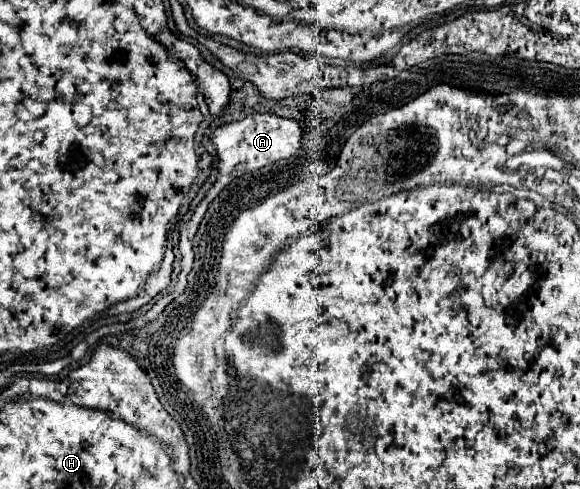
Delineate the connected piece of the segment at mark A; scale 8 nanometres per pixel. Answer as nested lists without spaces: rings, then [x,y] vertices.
[[[270,113],[250,115],[250,117],[244,117],[244,119],[240,119],[240,121],[232,121],[232,123],[226,123],[226,125],[216,127],[216,129],[212,131],[212,135],[210,135],[210,143],[214,145],[214,149],[216,149],[216,153],[218,153],[218,157],[220,157],[220,161],[218,161],[218,177],[216,177],[212,189],[206,193],[206,197],[204,197],[204,199],[200,201],[200,205],[196,207],[194,215],[190,217],[190,221],[186,221],[186,223],[180,227],[180,243],[178,243],[178,249],[180,249],[180,253],[182,253],[182,271],[180,271],[180,275],[178,275],[176,289],[174,289],[170,295],[164,295],[162,299],[158,299],[158,301],[152,305],[152,309],[150,309],[148,313],[144,313],[142,317],[138,317],[138,319],[134,319],[134,321],[130,321],[130,323],[124,325],[122,323],[114,323],[103,326],[103,328],[97,329],[100,331],[94,331],[88,335],[86,338],[86,352],[84,339],[83,342],[74,347],[70,352],[70,361],[72,361],[70,365],[82,359],[88,349],[90,349],[94,343],[99,342],[101,338],[110,334],[120,335],[124,333],[124,331],[128,331],[128,329],[134,329],[136,325],[144,325],[144,323],[148,323],[148,321],[154,321],[154,319],[164,311],[164,307],[166,307],[170,301],[174,301],[174,297],[178,297],[178,295],[182,293],[182,289],[184,289],[184,285],[186,285],[186,275],[190,273],[192,261],[194,261],[192,237],[196,235],[198,225],[200,225],[200,219],[204,217],[204,213],[206,213],[210,201],[212,201],[226,185],[230,185],[236,177],[240,177],[240,175],[244,175],[244,173],[250,173],[250,171],[256,171],[256,169],[260,169],[260,167],[264,167],[264,165],[270,165],[270,163],[274,163],[274,161],[280,161],[280,159],[286,159],[286,157],[296,155],[296,153],[300,151],[300,147],[302,147],[300,141],[302,141],[302,129],[300,129],[300,125],[298,125],[294,119],[284,119],[284,117],[276,117],[276,115],[270,115]]]

